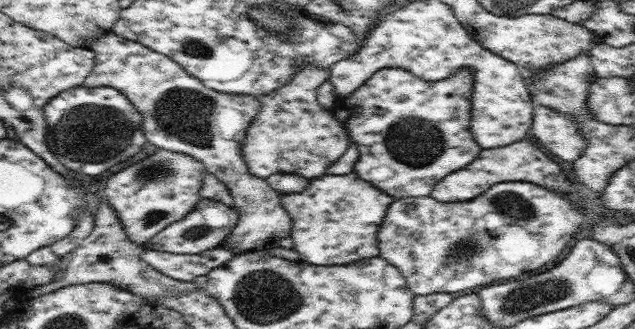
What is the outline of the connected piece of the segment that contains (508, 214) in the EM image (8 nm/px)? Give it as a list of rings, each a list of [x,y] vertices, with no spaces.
[[[517,181],[517,183],[497,183],[493,185],[489,191],[485,191],[483,195],[479,195],[477,199],[469,199],[469,201],[457,201],[457,203],[437,203],[437,199],[433,197],[417,197],[417,199],[399,199],[393,201],[389,205],[389,211],[385,215],[385,221],[383,221],[383,227],[379,229],[379,256],[386,259],[389,263],[392,263],[403,275],[407,283],[407,288],[414,295],[430,295],[433,293],[446,292],[449,294],[467,291],[467,289],[473,289],[473,287],[481,287],[481,285],[489,285],[493,281],[499,281],[499,279],[509,279],[509,277],[517,277],[521,275],[523,271],[533,271],[533,269],[539,269],[543,265],[547,265],[551,259],[558,257],[563,251],[566,251],[569,245],[578,238],[585,230],[587,225],[587,217],[583,213],[582,209],[577,209],[572,205],[572,201],[560,193],[560,191],[551,191],[546,187],[537,185],[534,183],[525,183],[525,181]]]

